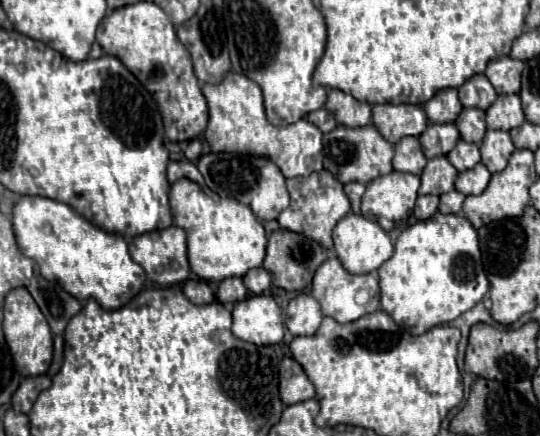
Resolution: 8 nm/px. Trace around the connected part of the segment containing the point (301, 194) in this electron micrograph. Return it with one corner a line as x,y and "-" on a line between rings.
320,170
310,176
288,178
286,186
290,192
290,206
278,216
280,228
292,230
296,234
304,234
306,238
320,242
326,250
332,250
334,248
332,230
338,224
338,220
350,212
350,200
344,194
344,184
328,170

